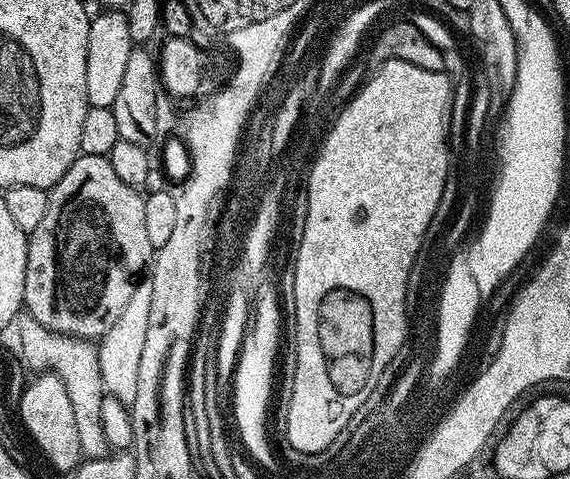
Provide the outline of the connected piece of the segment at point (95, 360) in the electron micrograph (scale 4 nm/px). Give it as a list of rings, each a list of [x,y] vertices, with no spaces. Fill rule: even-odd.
[[[23,317],[18,320],[19,347],[23,355],[31,359],[35,367],[43,367],[48,372],[59,376],[69,393],[69,401],[73,405],[73,417],[77,420],[77,437],[81,441],[83,455],[87,457],[103,457],[108,454],[105,429],[101,429],[101,401],[105,394],[103,378],[99,372],[99,352],[90,342],[73,339],[41,325],[36,319]]]

